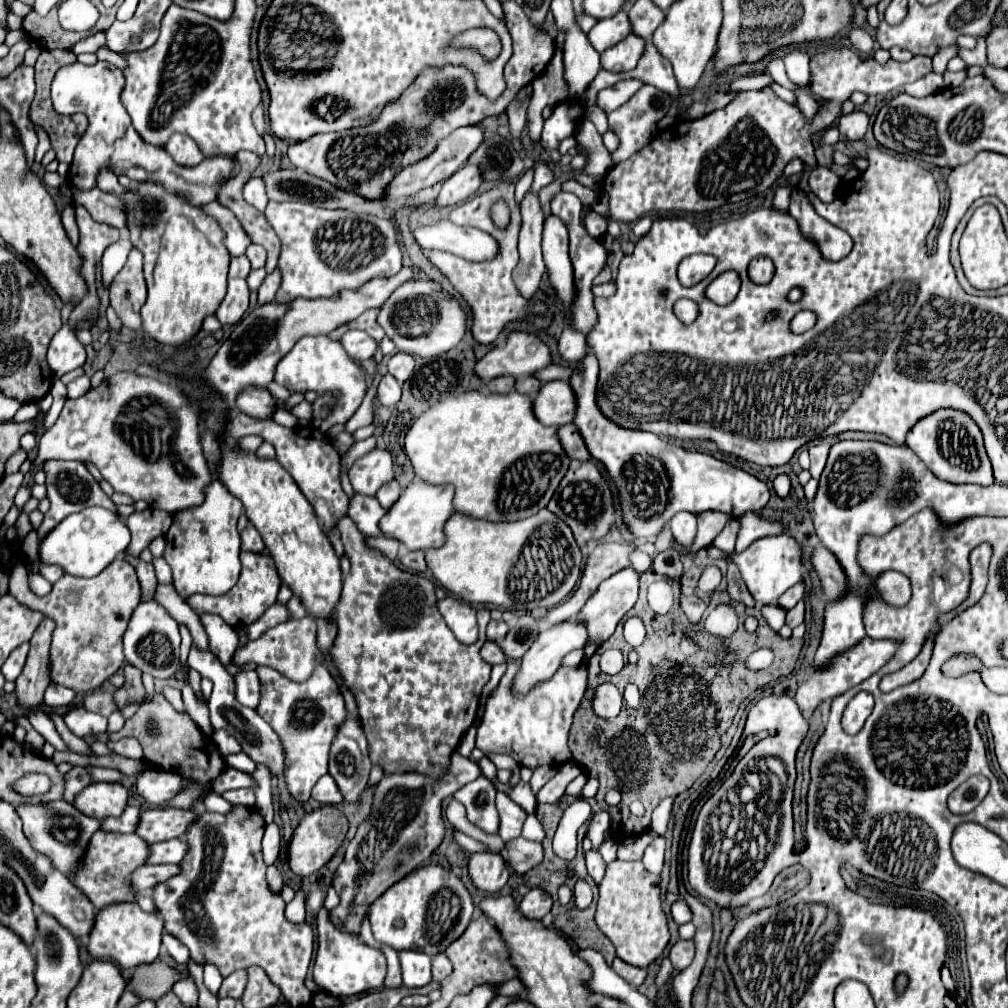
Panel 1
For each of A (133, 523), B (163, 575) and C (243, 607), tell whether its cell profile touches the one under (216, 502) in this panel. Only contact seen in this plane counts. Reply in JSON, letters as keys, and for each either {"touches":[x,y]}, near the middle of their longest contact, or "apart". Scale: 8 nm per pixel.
{"A":{"touches":[170,525]},"B":{"touches":[169,568]},"C":{"touches":[227,590]}}

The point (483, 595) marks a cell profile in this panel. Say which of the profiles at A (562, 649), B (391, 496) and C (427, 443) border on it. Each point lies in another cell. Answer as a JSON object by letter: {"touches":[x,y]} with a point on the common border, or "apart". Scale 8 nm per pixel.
{"A":"apart","B":"apart","C":{"touches":[498,521]}}

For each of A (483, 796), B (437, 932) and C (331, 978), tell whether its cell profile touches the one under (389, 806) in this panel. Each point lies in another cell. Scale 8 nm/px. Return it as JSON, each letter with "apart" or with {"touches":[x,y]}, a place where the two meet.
{"A":{"touches":[464,785]},"B":{"touches":[391,886]},"C":{"touches":[338,929]}}

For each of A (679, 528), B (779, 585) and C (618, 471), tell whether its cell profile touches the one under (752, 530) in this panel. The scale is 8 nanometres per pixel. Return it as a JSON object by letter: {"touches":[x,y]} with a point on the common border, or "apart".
{"A":"apart","B":{"touches":[755,540]},"C":{"touches":[746,513]}}

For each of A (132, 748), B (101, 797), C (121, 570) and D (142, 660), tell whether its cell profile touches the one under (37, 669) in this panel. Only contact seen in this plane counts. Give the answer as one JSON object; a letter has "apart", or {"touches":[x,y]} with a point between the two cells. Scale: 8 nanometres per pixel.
{"A":"apart","B":"apart","C":{"touches":[50,645]},"D":"apart"}

